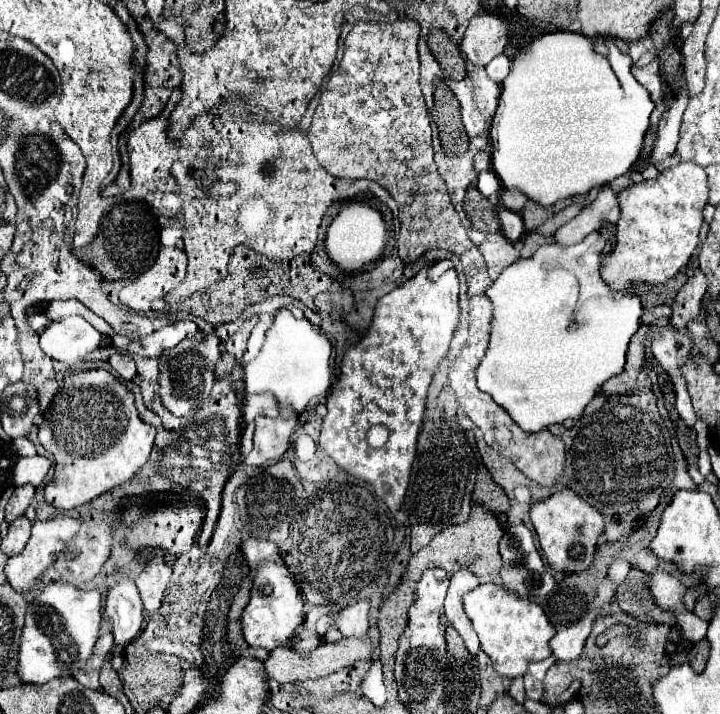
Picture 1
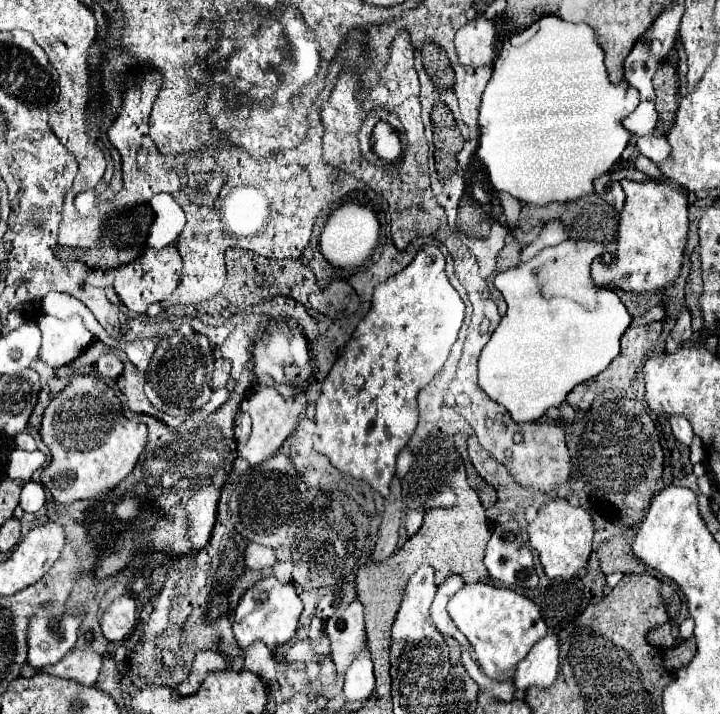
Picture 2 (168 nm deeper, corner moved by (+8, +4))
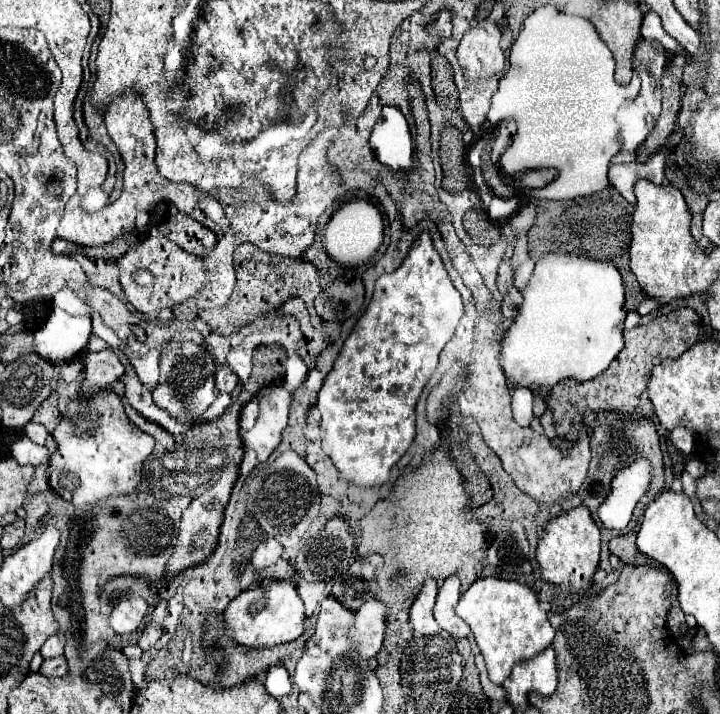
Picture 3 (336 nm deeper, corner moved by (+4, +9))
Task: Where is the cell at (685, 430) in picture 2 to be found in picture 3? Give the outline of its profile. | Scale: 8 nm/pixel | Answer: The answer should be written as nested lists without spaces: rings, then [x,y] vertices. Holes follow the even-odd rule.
[[[678,426],[678,428],[674,428],[670,434],[668,434],[668,438],[674,442],[674,446],[682,452],[682,454],[690,454],[692,450],[694,450],[694,436],[692,436],[692,432],[688,430],[688,428],[684,428],[684,426]]]

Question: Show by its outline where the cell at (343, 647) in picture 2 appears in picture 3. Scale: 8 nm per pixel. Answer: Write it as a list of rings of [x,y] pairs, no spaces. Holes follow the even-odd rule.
[[[368,600],[354,612],[356,620],[350,628],[350,638],[356,644],[356,652],[364,658],[374,658],[376,652],[380,652],[382,648],[386,628],[384,610],[386,606],[382,602]]]

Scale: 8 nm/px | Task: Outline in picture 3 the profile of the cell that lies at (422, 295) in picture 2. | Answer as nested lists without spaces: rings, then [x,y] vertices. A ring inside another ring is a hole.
[[[422,232],[422,234],[418,236],[418,240],[412,244],[412,248],[410,248],[408,256],[404,258],[402,266],[396,268],[396,270],[390,272],[390,274],[382,274],[382,276],[376,280],[376,288],[374,288],[372,302],[368,304],[368,308],[366,308],[366,312],[362,314],[362,318],[356,322],[352,334],[346,338],[346,342],[344,342],[344,346],[342,346],[342,350],[340,350],[340,356],[336,358],[332,370],[330,370],[328,376],[324,378],[322,390],[318,392],[318,404],[316,404],[316,406],[318,406],[320,414],[322,414],[322,424],[320,424],[320,428],[322,428],[322,450],[324,450],[326,456],[330,456],[330,460],[332,460],[334,466],[340,470],[340,474],[342,474],[342,478],[344,478],[346,482],[352,482],[352,484],[356,484],[356,486],[360,486],[360,488],[374,488],[374,486],[382,486],[382,484],[388,480],[390,468],[402,458],[402,454],[408,450],[408,446],[410,446],[412,440],[414,440],[414,406],[416,406],[416,400],[418,400],[422,388],[426,386],[426,382],[430,380],[432,372],[436,370],[436,366],[438,366],[438,356],[440,356],[444,344],[454,336],[454,330],[456,330],[456,326],[458,326],[462,314],[464,314],[464,306],[462,306],[460,292],[458,292],[458,290],[454,288],[454,284],[450,282],[450,276],[448,276],[448,272],[444,270],[442,258],[440,258],[440,254],[434,250],[434,246],[432,246],[430,234],[428,234],[428,232]]]

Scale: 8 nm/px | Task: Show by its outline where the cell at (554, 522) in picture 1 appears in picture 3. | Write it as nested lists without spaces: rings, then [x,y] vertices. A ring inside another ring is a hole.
[[[578,506],[552,518],[546,526],[546,536],[538,542],[536,560],[542,578],[562,594],[586,594],[592,586],[592,576],[600,560],[600,528],[594,524],[590,510]]]

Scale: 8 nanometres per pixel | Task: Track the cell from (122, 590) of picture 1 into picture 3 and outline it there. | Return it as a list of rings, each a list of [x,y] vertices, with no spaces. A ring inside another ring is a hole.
[[[128,598],[114,606],[110,614],[110,626],[116,634],[128,634],[140,628],[148,614],[148,604],[144,598]]]

